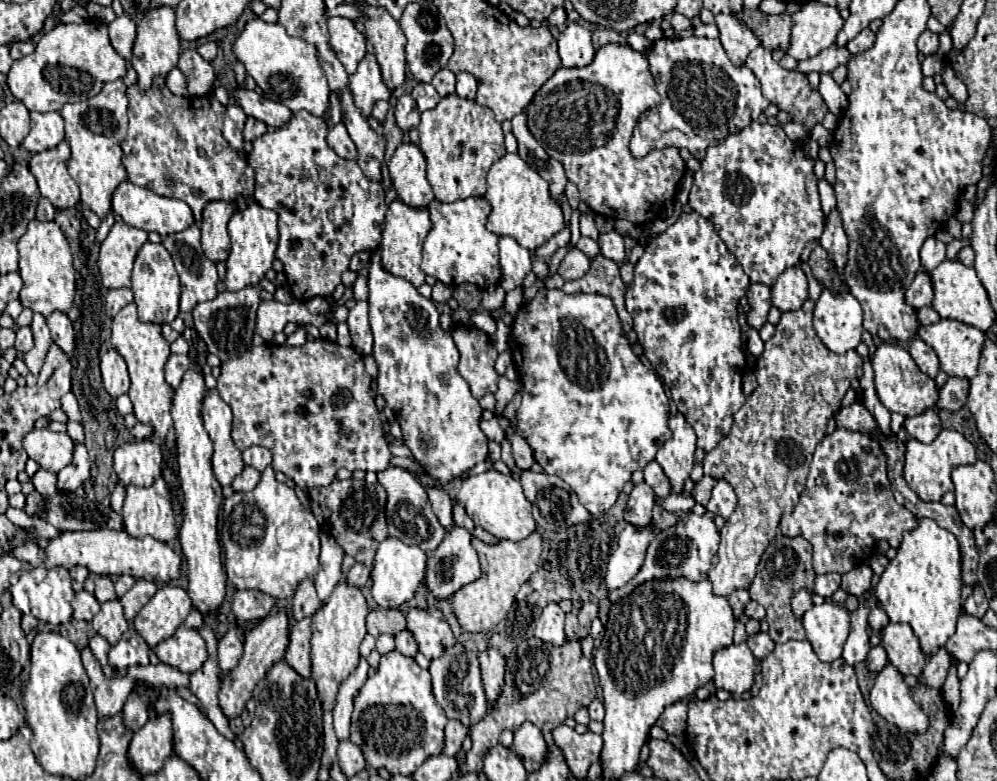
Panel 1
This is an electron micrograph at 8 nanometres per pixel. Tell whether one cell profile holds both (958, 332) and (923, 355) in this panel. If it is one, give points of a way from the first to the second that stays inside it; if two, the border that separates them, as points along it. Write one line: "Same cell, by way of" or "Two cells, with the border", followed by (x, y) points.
Two cells, with the border (916, 337), (919, 337), (921, 340), (923, 340), (925, 344), (928, 344), (937, 353), (940, 364), (940, 371)

